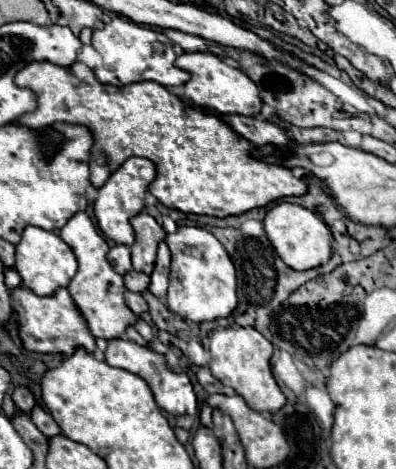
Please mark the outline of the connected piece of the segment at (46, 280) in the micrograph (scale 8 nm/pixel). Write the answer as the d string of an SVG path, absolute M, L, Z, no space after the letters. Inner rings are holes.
M28 225L16 245L16 271L22 277L22 285L32 289L36 295L52 295L58 287L66 287L76 275L76 257L72 249L52 231Z

